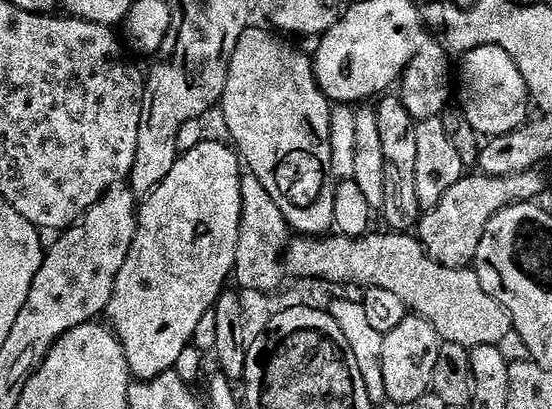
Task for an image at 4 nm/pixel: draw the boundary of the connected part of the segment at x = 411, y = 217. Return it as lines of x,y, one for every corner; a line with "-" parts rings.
384,96
379,102
380,106
377,105
375,111
378,128
382,132
382,156
386,156
386,204
382,217
392,225
389,227
393,231
408,232
422,217
418,204
418,188
414,185
414,164
418,164
418,143
414,141
417,121
410,116
410,112
406,112
400,97

